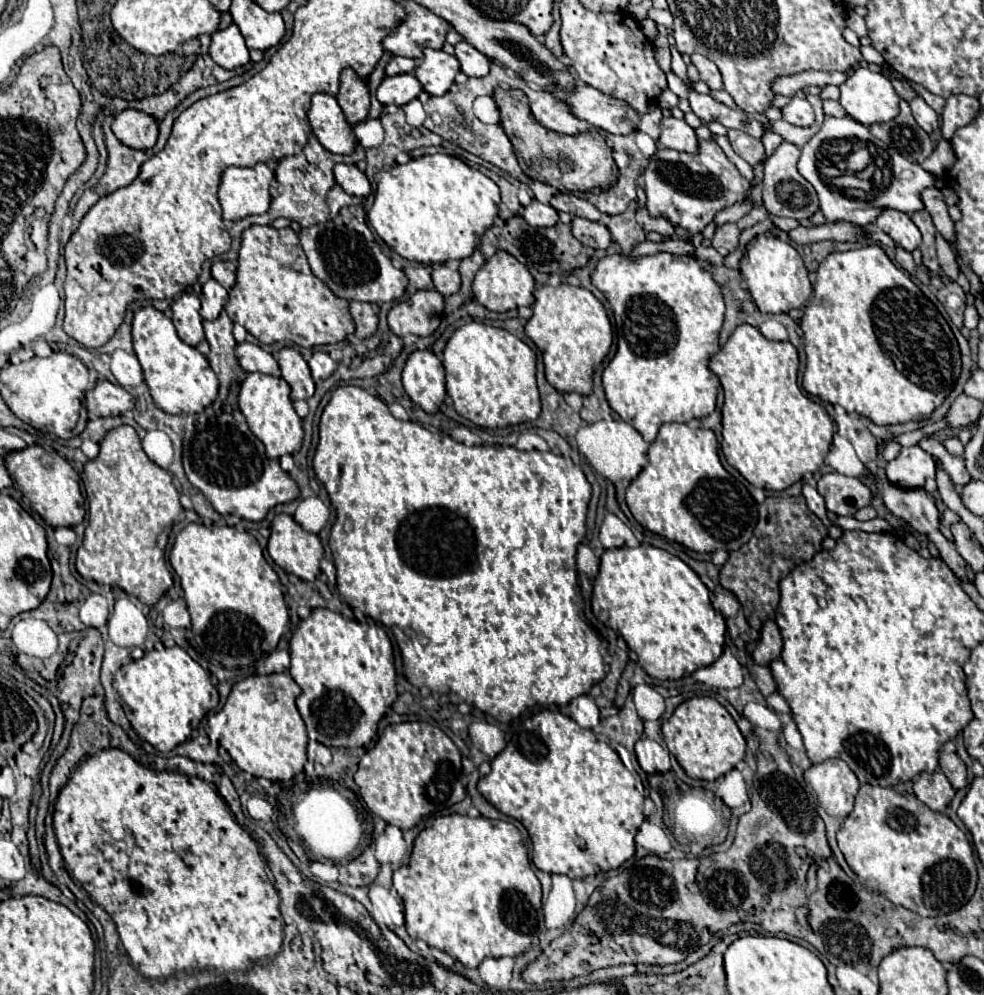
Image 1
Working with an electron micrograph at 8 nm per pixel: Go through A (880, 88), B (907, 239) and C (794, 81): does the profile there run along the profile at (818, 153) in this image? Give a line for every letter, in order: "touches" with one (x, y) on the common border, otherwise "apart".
A: touches (856, 120)
B: touches (892, 209)
C: apart

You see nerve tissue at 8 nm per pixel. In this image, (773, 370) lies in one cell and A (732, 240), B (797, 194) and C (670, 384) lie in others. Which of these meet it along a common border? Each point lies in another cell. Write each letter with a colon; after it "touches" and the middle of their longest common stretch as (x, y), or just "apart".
A: apart
B: apart
C: touches (710, 369)

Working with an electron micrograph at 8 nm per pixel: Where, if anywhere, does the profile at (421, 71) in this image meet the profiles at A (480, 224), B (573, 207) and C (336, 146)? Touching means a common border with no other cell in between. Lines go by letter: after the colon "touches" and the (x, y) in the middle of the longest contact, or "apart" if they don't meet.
A: apart
B: apart
C: apart

